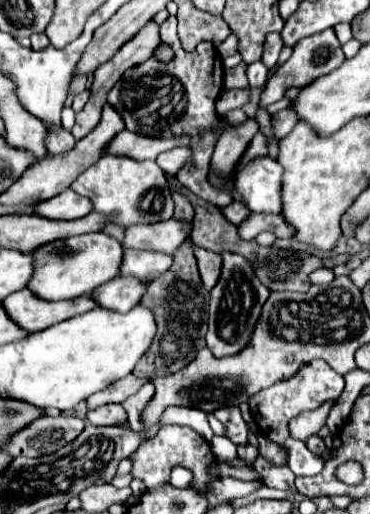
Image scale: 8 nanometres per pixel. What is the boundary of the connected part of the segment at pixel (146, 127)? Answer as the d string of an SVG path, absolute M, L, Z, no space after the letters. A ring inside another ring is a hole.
M169 17L161 25L161 41L173 47L175 59L171 63L159 63L151 57L149 61L131 67L109 91L107 101L121 113L129 131L147 137L177 137L189 133L193 137L193 161L177 173L179 183L203 201L217 207L227 207L233 197L223 189L213 189L213 185L209 185L209 157L213 155L215 141L221 135L223 127L243 123L247 115L241 109L235 109L222 118L215 111L215 101L223 91L223 63L213 43L199 43L195 51L187 53L181 47L175 17ZM199 131L205 131L205 135L199 137Z

